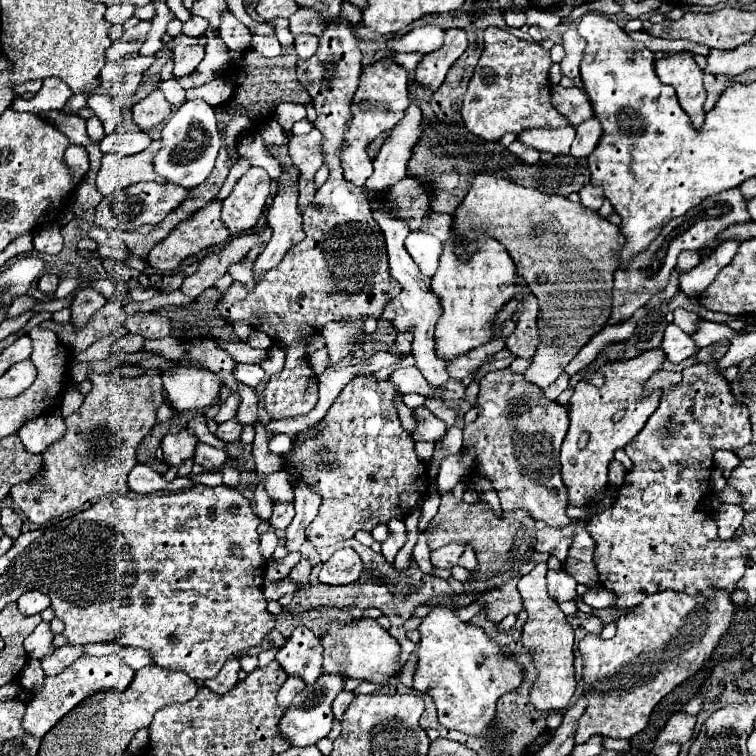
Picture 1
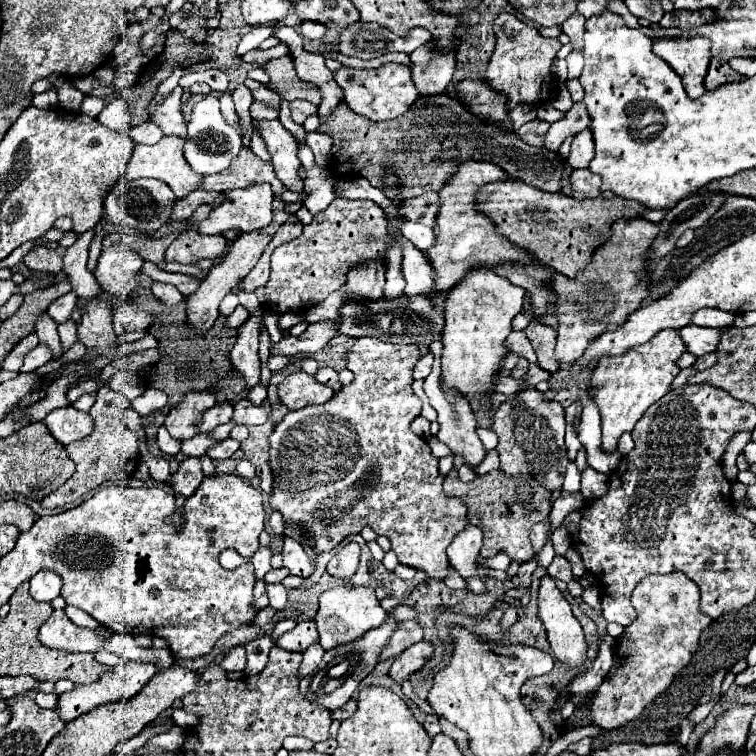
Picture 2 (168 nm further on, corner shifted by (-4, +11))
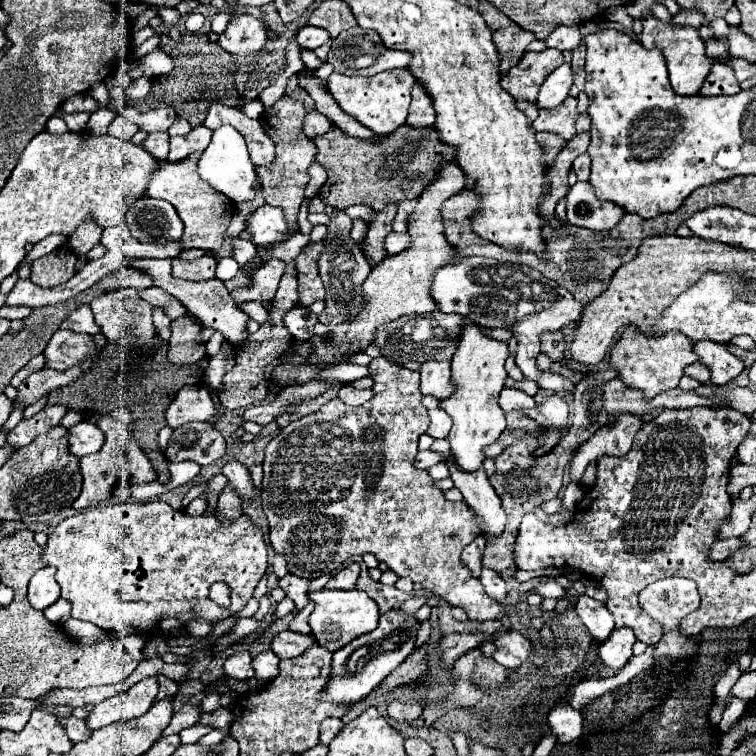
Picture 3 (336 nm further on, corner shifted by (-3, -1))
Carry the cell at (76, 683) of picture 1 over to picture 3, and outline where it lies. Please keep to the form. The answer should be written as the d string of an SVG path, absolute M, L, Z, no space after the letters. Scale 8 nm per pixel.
M146 678L134 684L130 690L96 704L94 712L90 712L90 716L86 718L86 724L88 728L96 730L112 722L138 718L152 708L152 704L156 702L156 694L158 694L158 680Z

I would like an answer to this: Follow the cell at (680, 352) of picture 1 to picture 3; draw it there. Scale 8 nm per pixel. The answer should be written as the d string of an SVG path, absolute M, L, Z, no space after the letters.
M702 340L694 344L694 352L700 356L700 362L712 370L710 382L716 386L728 384L744 370L744 362L738 356L732 356L724 344Z

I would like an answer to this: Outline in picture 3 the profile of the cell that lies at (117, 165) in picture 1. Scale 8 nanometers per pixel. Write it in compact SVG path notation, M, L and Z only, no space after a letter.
M196 152L176 164L160 160L160 168L152 174L146 192L150 198L166 200L176 208L180 220L184 222L182 250L200 248L200 250L212 252L212 256L216 260L220 260L220 258L232 256L232 238L228 236L228 226L230 226L230 218L234 214L234 202L230 198L222 196L218 190L210 188L210 184L206 184L206 180L202 180L198 176L196 166L198 166L200 156L202 156L202 152Z

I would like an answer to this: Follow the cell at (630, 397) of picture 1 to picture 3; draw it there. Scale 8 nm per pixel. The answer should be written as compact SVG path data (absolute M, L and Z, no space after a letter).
M626 328L622 340L614 346L610 354L610 366L618 368L618 378L626 386L644 392L646 400L652 400L656 394L676 388L680 378L684 376L684 366L698 360L692 346L694 342L682 332L652 334L652 332L642 332L638 328Z

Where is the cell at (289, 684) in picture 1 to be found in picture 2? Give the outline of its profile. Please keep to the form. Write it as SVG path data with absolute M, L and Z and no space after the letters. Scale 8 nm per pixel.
M313 644L311 648L307 648L305 652L303 652L303 662L301 662L301 666L299 666L299 678L305 678L305 676L309 676L317 666L319 666L319 662L321 662L321 658L323 658L323 648L321 648L321 644Z

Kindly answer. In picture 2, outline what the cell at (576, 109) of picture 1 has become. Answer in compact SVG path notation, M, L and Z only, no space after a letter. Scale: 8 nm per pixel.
M575 102L575 104L571 106L571 110L565 114L563 120L551 124L551 128L549 128L547 136L545 136L545 148L557 152L559 146L561 146L561 142L563 142L567 136L581 132L581 130L587 128L589 124L591 124L591 116L589 116L585 104L583 104L583 102Z

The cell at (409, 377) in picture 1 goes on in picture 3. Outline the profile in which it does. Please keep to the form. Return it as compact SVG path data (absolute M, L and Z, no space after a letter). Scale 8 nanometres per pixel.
M424 362L420 366L420 392L424 396L434 396L444 400L454 394L454 384L450 382L450 362Z

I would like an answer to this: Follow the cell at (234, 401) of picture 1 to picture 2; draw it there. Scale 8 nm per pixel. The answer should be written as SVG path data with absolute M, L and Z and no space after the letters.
M217 402L213 408L209 408L203 414L203 420L199 424L199 432L209 432L211 428L215 428L219 424L229 422L231 414L233 414L233 404L231 402Z

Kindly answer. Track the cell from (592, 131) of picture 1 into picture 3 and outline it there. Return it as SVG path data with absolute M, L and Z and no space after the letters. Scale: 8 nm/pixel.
M580 154L580 156L574 160L572 168L574 168L578 180L588 180L588 176L590 176L590 156L588 156L588 154Z

